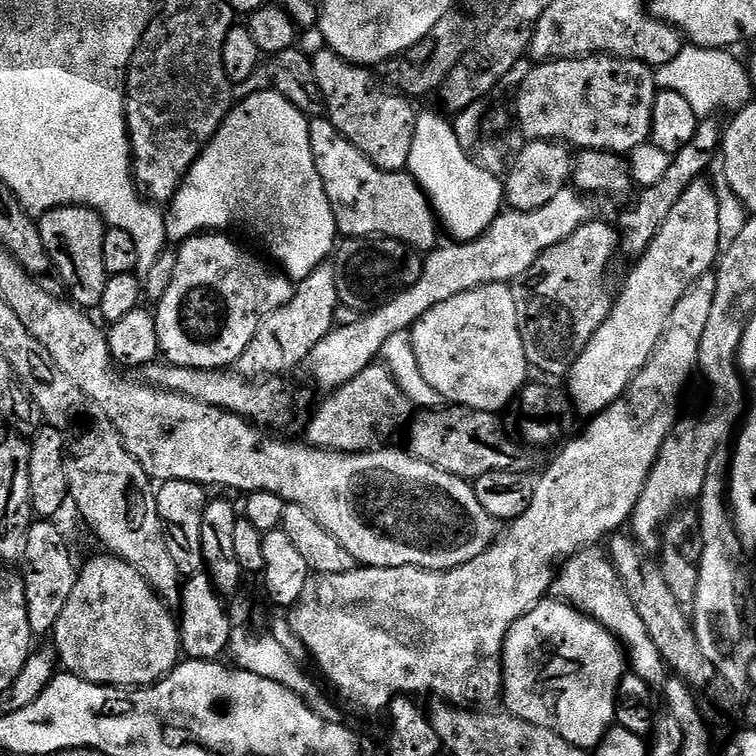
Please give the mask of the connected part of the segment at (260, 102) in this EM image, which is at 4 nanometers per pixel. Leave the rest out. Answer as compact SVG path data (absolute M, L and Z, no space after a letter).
M275 90L260 91L239 101L224 119L214 138L204 147L194 166L190 166L182 186L167 205L164 225L168 240L176 246L191 236L206 232L223 233L232 230L228 228L245 228L250 235L257 236L264 243L265 250L269 252L267 255L279 265L289 280L299 282L307 278L327 261L324 260L327 256L329 259L333 255L338 244L336 215L326 198L318 166L314 166L309 117L301 114Z

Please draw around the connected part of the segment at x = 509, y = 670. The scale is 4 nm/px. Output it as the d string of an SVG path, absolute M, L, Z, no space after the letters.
M548 598L518 618L508 632L502 704L511 715L546 726L566 742L592 750L616 724L616 695L625 675L626 653L620 641L597 620Z

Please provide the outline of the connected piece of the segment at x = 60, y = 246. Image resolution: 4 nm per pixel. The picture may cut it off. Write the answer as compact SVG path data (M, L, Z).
M71 204L65 208L52 208L39 217L42 242L52 259L55 275L64 279L68 287L67 295L73 304L85 310L99 309L102 296L106 294L108 271L102 256L102 242L106 225L104 220L93 210Z

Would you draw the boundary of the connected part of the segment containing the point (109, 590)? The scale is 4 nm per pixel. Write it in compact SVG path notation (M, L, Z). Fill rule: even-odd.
M111 554L96 556L88 565L79 569L74 594L66 602L54 629L55 653L58 664L65 673L82 678L91 684L106 684L110 688L142 688L156 684L181 663L180 625L173 609L169 608L156 592L124 560Z

